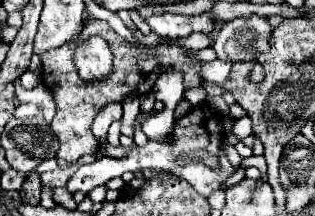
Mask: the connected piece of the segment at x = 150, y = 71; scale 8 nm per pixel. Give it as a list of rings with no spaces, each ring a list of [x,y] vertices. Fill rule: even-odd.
[[[88,16],[84,22],[84,30],[78,36],[78,40],[86,40],[94,34],[102,36],[112,46],[114,74],[112,74],[110,82],[88,86],[88,84],[82,84],[82,80],[78,80],[78,72],[76,72],[74,62],[72,62],[72,54],[74,54],[72,42],[64,44],[62,48],[50,50],[50,52],[46,52],[46,56],[40,58],[42,60],[42,74],[40,74],[42,82],[48,86],[48,90],[54,94],[54,100],[56,100],[56,116],[54,116],[50,126],[60,140],[60,150],[58,150],[60,168],[74,164],[84,154],[96,154],[98,152],[98,140],[94,138],[90,126],[92,126],[92,120],[96,118],[96,114],[104,108],[104,104],[124,102],[132,94],[136,94],[136,96],[148,94],[154,88],[156,78],[164,72],[172,72],[172,70],[178,70],[184,74],[184,88],[194,88],[194,86],[200,86],[204,82],[202,74],[200,74],[200,60],[196,56],[186,54],[186,50],[182,46],[178,46],[176,42],[162,42],[162,44],[152,48],[152,54],[146,54],[142,50],[136,50],[122,36],[118,36],[108,26],[108,22]]]

